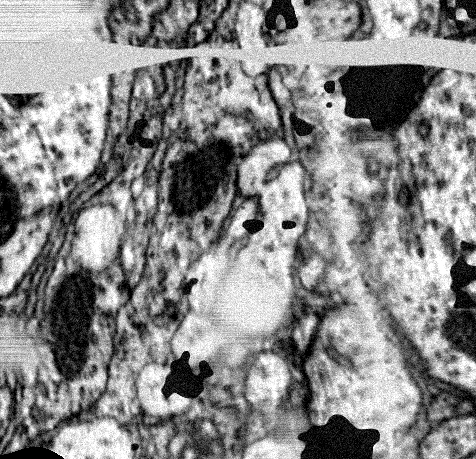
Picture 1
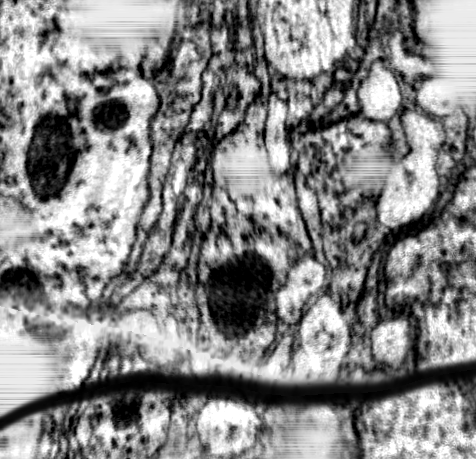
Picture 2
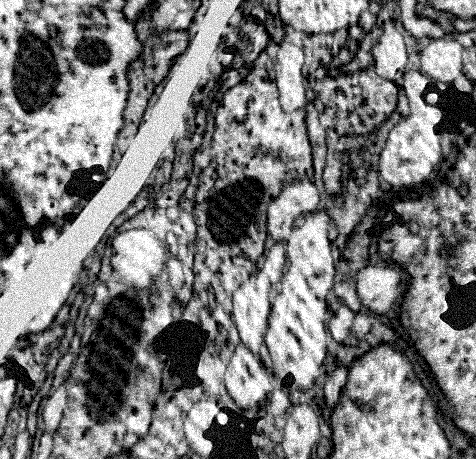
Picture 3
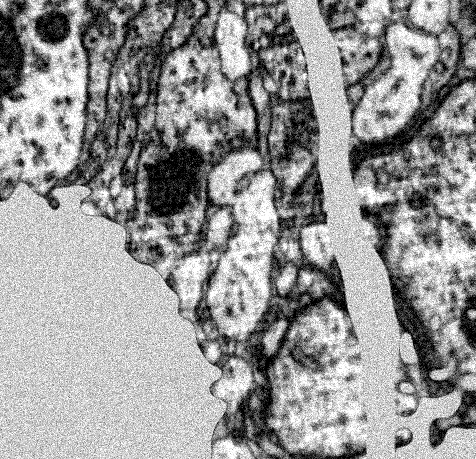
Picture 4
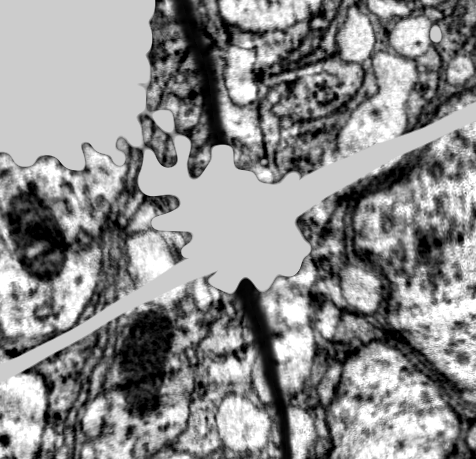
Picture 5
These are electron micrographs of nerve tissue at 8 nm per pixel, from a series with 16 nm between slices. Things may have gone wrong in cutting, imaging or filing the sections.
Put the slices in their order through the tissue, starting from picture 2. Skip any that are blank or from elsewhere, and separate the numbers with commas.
2, 5, 3, 1, 4

